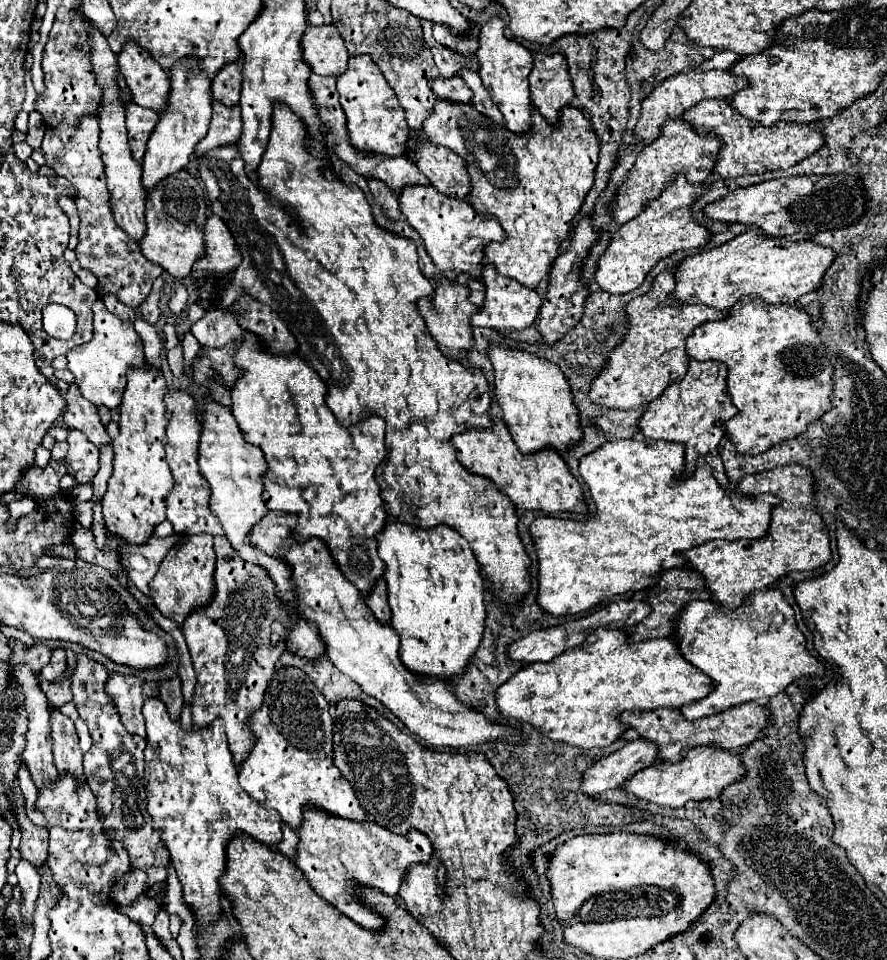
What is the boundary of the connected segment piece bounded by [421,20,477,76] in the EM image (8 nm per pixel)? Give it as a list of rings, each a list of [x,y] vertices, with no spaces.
[[[421,20],[421,26],[423,26],[423,32],[425,32],[425,44],[431,50],[441,76],[455,76],[455,74],[459,74],[461,68],[471,68],[471,70],[477,72],[477,60],[473,60],[473,56],[459,54],[455,50],[445,48],[437,40],[433,40],[433,32],[431,32],[431,22],[429,20]]]

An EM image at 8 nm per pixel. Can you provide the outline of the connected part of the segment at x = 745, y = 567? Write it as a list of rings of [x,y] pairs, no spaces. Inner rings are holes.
[[[779,466],[767,472],[747,474],[741,478],[735,492],[751,498],[759,494],[781,496],[781,504],[771,508],[771,524],[763,538],[705,542],[685,552],[687,566],[705,578],[711,602],[717,602],[723,610],[735,610],[749,592],[767,588],[787,572],[815,570],[831,560],[829,532],[813,508],[813,478],[803,466]]]

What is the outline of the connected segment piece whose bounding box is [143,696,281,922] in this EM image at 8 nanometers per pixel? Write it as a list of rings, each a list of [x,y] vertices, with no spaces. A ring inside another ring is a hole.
[[[157,696],[147,698],[143,704],[145,724],[147,724],[147,748],[145,748],[145,790],[147,790],[147,812],[155,820],[155,828],[161,830],[161,838],[171,854],[171,862],[183,886],[185,902],[195,910],[197,920],[211,922],[221,912],[221,888],[219,876],[225,872],[225,844],[233,834],[245,832],[263,844],[275,848],[281,840],[281,816],[267,810],[257,800],[253,800],[237,782],[237,768],[229,752],[229,742],[225,740],[223,720],[215,718],[213,724],[205,728],[183,730],[179,720],[171,720],[165,702]]]

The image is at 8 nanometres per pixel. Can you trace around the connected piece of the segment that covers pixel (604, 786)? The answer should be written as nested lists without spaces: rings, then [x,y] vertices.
[[[627,742],[623,748],[597,760],[589,770],[585,770],[581,792],[593,798],[609,788],[619,788],[621,784],[625,784],[625,780],[629,780],[629,776],[651,766],[657,760],[655,754],[657,748],[651,742]]]

